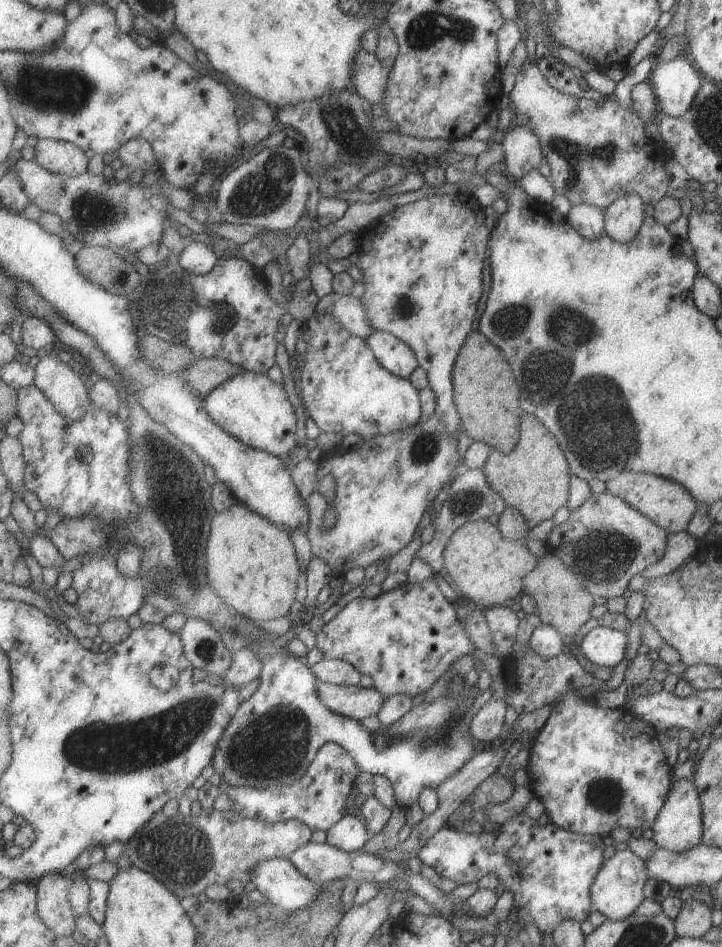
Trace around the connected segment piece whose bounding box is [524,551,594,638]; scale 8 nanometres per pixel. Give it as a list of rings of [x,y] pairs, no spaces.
[[[550,551],[539,558],[537,569],[524,577],[524,593],[537,602],[538,614],[543,623],[553,626],[563,636],[575,638],[577,630],[591,619],[593,596],[580,583],[579,576]]]

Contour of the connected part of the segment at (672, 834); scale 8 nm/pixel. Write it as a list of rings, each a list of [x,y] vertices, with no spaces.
[[[673,769],[671,772],[673,772],[673,780],[669,793],[650,829],[653,832],[652,842],[657,847],[679,853],[701,844],[701,808],[697,790],[692,782],[693,779],[677,779]]]

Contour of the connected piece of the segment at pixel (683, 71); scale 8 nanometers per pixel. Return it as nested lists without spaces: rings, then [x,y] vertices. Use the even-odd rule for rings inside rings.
[[[686,56],[669,61],[655,58],[649,78],[659,115],[677,117],[684,114],[693,103],[701,87],[698,71],[693,70]]]

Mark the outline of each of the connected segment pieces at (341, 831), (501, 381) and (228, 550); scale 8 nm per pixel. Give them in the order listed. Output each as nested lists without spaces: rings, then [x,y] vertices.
[[[347,815],[328,831],[328,844],[344,852],[358,852],[373,838],[363,818]]]
[[[479,330],[469,334],[461,348],[453,372],[456,406],[464,430],[473,441],[484,441],[492,448],[510,454],[521,439],[521,390],[505,354]]]
[[[240,502],[227,511],[219,512],[213,520],[213,538],[209,540],[207,550],[210,586],[228,606],[255,622],[289,617],[289,610],[296,601],[301,575],[301,566],[299,567],[299,558],[291,535],[291,530],[272,522]]]

